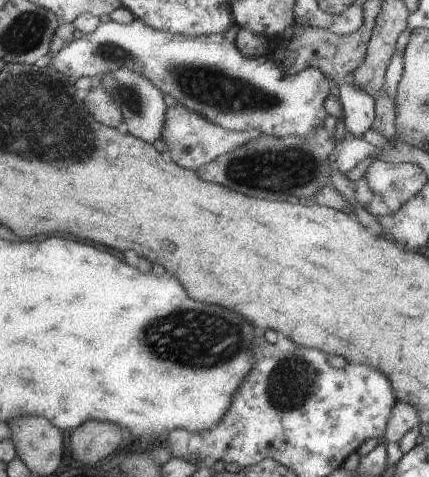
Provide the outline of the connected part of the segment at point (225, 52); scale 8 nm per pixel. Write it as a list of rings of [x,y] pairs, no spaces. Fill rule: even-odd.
[[[134,18],[127,24],[110,20],[100,23],[96,31],[84,34],[55,55],[50,54],[46,58],[46,63],[69,76],[72,81],[82,76],[88,76],[93,80],[102,79],[117,70],[130,69],[149,79],[161,93],[169,94],[178,104],[229,131],[257,128],[260,133],[283,137],[304,136],[314,131],[316,127],[322,127],[320,122],[326,116],[322,102],[328,96],[329,80],[320,74],[320,69],[306,67],[297,73],[285,73],[274,61],[266,57],[245,57],[235,47],[238,29],[240,26],[234,22],[224,32],[189,37],[152,28],[139,18]]]

